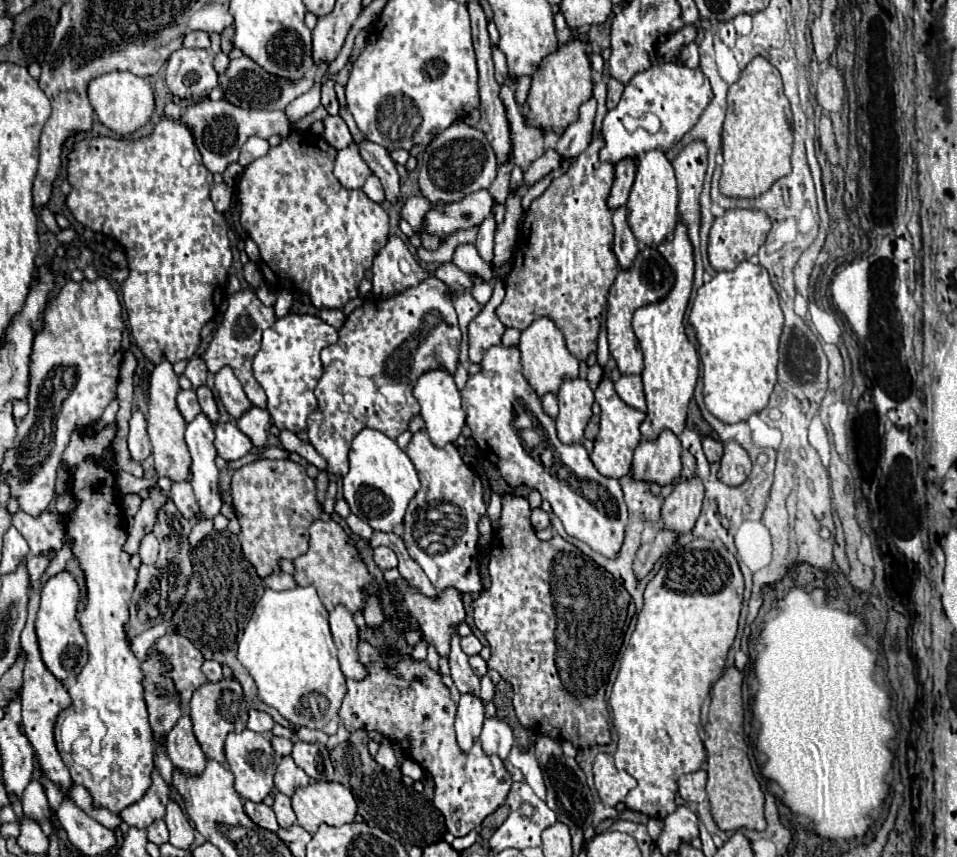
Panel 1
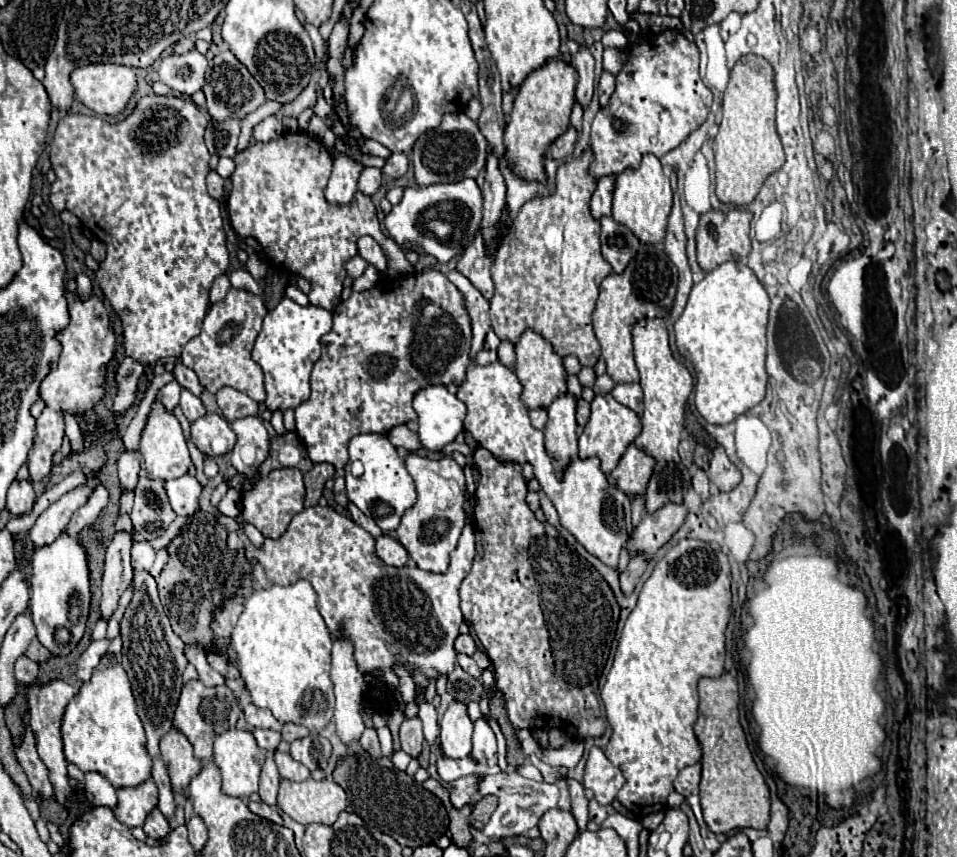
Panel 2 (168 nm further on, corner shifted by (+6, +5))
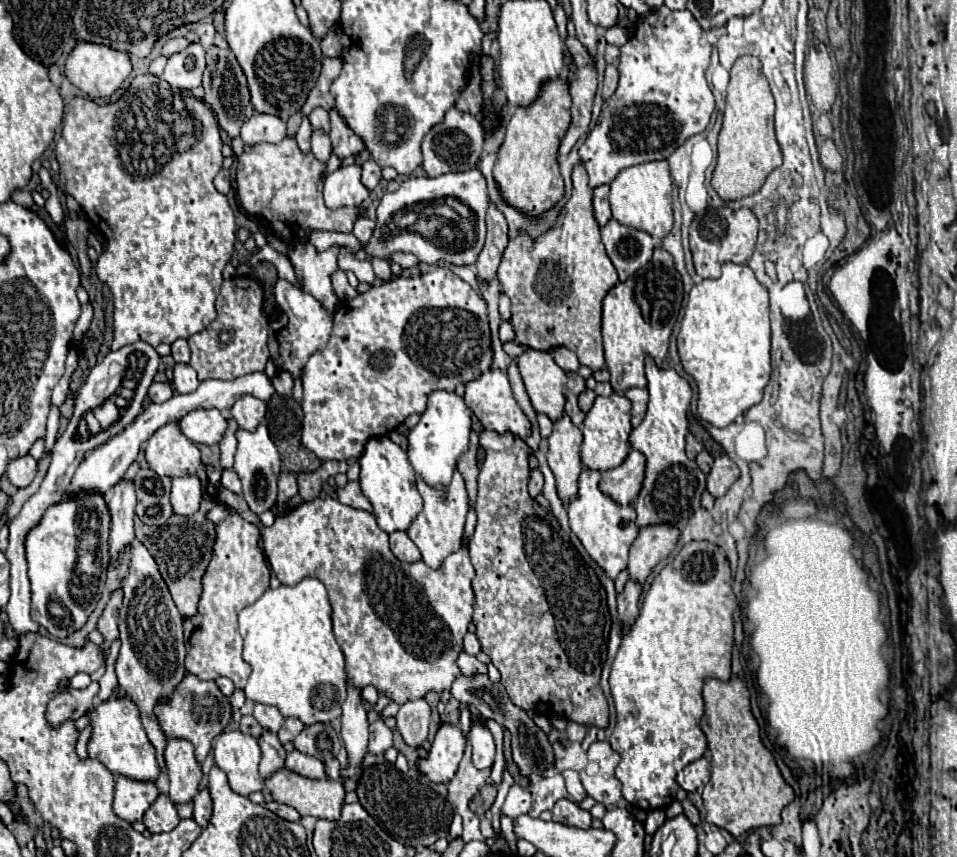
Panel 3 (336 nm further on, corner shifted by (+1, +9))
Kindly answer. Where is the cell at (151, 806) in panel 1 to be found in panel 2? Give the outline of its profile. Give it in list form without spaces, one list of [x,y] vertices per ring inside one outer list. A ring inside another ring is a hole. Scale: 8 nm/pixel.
[[[146,780],[132,788],[118,790],[118,804],[114,808],[114,816],[128,828],[142,826],[146,816],[158,804],[158,788],[154,780]]]

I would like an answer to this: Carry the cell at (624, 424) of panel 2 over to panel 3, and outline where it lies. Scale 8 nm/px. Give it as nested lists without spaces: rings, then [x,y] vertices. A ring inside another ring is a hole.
[[[611,394],[607,398],[597,396],[593,408],[587,412],[583,422],[583,446],[581,446],[581,462],[587,468],[595,470],[611,470],[617,468],[625,456],[629,454],[629,434],[633,432],[631,426],[631,402],[623,394]]]

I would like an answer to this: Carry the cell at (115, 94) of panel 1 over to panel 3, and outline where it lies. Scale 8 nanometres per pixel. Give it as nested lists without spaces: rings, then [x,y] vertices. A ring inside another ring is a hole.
[[[77,44],[65,64],[67,80],[75,84],[81,92],[85,92],[89,98],[109,98],[123,86],[131,70],[133,68],[127,52],[115,52],[111,48],[103,48],[101,44]]]

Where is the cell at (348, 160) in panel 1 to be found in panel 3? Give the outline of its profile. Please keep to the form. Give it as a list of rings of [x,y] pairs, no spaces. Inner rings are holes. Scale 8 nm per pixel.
[[[341,166],[325,178],[325,204],[329,208],[341,206],[359,206],[369,196],[371,190],[361,184],[361,166]]]

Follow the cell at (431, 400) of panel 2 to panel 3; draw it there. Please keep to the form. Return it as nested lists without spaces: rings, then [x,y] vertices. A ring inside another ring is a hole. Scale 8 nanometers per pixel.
[[[445,390],[431,392],[427,400],[427,410],[421,414],[419,424],[407,436],[409,440],[407,454],[411,466],[427,484],[447,486],[451,482],[459,456],[469,446],[469,432],[471,432],[471,410],[467,408],[465,400],[455,392]]]

